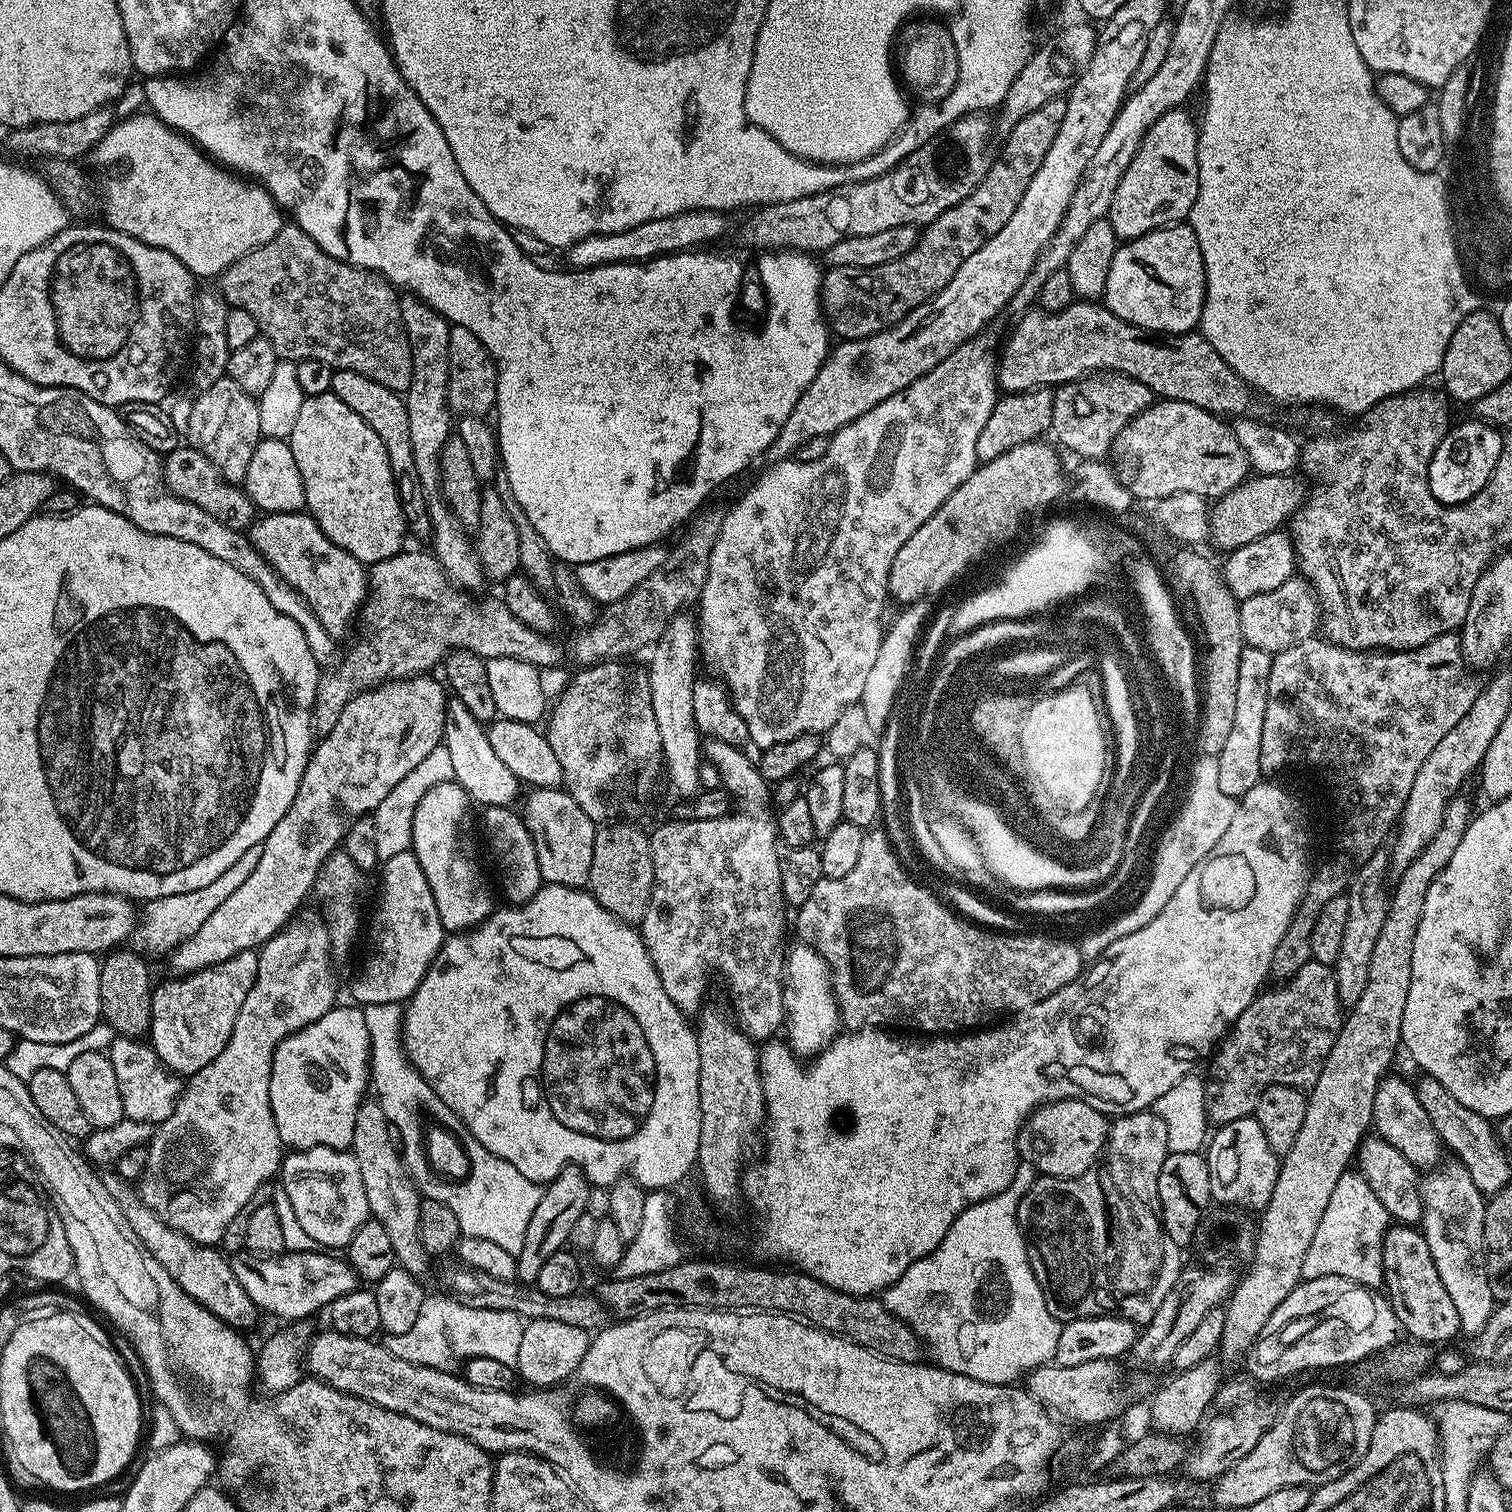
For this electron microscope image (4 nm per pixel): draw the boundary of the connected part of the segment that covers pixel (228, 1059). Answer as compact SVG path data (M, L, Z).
M319 915L303 916L293 919L287 928L260 945L258 974L254 986L250 986L250 994L246 994L246 1002L242 1002L242 1010L238 1010L238 1018L234 1018L230 1042L226 1042L222 1054L218 1054L210 1066L202 1066L202 1070L187 1077L174 1106L174 1114L162 1121L152 1134L150 1206L169 1228L186 1234L199 1244L219 1245L219 1240L228 1236L230 1222L244 1211L254 1190L269 1183L279 1173L282 1145L270 1106L274 1050L290 1034L318 1022L318 1018L337 1003L336 976L332 973L334 949L328 936L328 925Z

